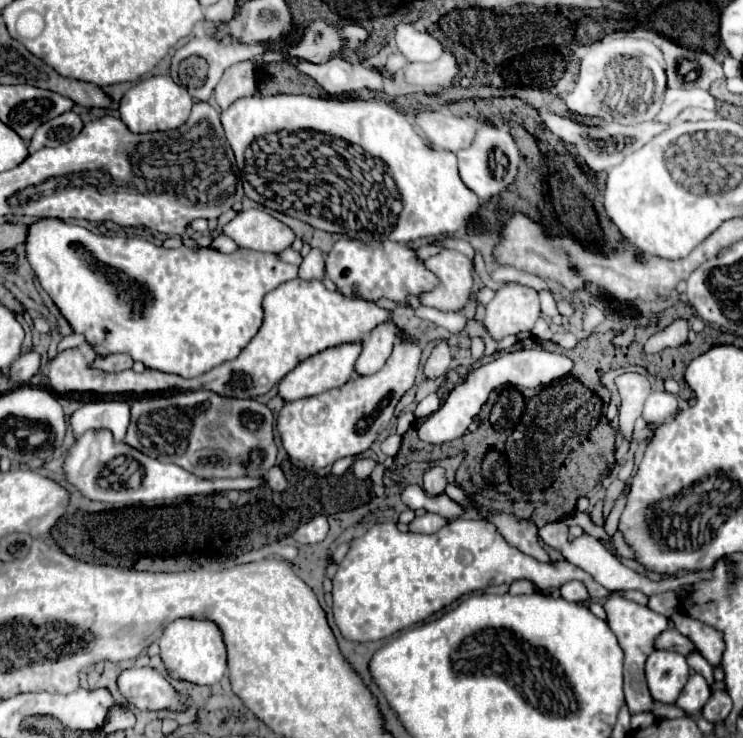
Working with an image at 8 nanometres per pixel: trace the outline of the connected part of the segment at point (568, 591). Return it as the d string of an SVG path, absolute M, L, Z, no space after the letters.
M569 581L561 587L561 597L567 599L567 601L587 601L589 599L589 593L585 589L585 585L581 585L581 581Z

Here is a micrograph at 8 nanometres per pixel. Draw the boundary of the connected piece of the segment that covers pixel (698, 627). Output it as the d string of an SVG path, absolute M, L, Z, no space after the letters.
M675 613L671 617L671 621L675 623L675 629L679 633L683 633L685 637L689 637L697 651L713 665L717 667L721 663L721 657L723 657L723 651L725 651L725 641L723 641L723 633L701 623L701 621L695 621L691 617L685 617L681 613Z

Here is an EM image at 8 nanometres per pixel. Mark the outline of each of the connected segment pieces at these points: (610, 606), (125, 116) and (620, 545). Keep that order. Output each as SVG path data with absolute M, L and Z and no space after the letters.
M613 593L607 599L605 611L607 611L607 625L615 633L617 641L619 641L623 653L625 653L623 677L625 677L625 701L629 705L629 711L631 711L631 715L651 711L653 709L653 697L651 697L647 683L645 683L645 661L647 661L649 653L655 651L653 641L669 627L669 619L651 611L649 607L639 605L631 599L627 599L627 597L617 595L617 593Z
M153 75L149 79L139 81L133 85L119 101L119 115L123 123L133 133L151 133L151 131L167 131L177 129L183 125L191 113L193 99L189 97L187 89L177 85L171 75Z
M617 533L617 535L615 535L613 545L615 545L617 553L619 553L627 563L629 563L629 559L633 559L633 551L631 551L631 549L629 549L629 545L623 541L623 535L621 535L621 533Z

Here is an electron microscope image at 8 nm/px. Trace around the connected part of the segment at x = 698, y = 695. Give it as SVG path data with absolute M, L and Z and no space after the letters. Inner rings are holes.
M691 675L687 685L683 687L679 699L677 699L677 707L681 707L687 713L695 713L701 711L703 705L707 703L707 699L711 697L711 689L707 687L705 679L701 675Z

